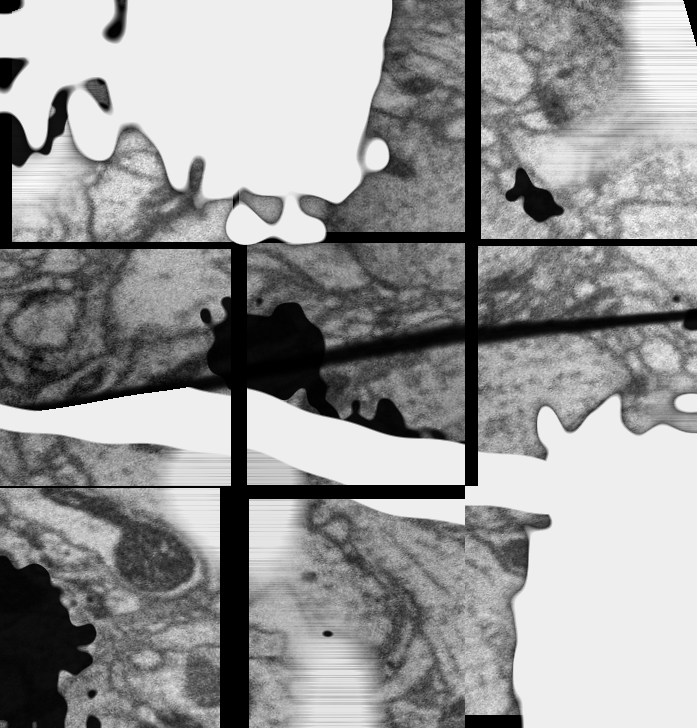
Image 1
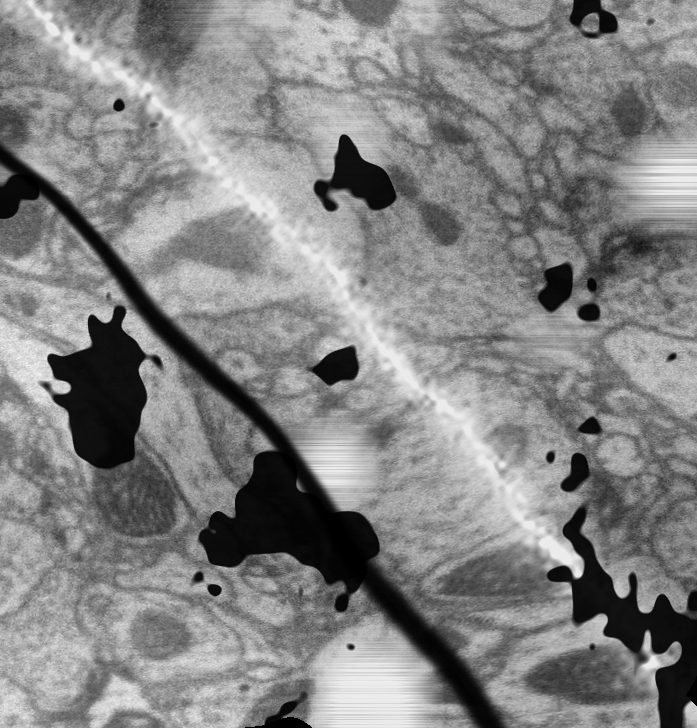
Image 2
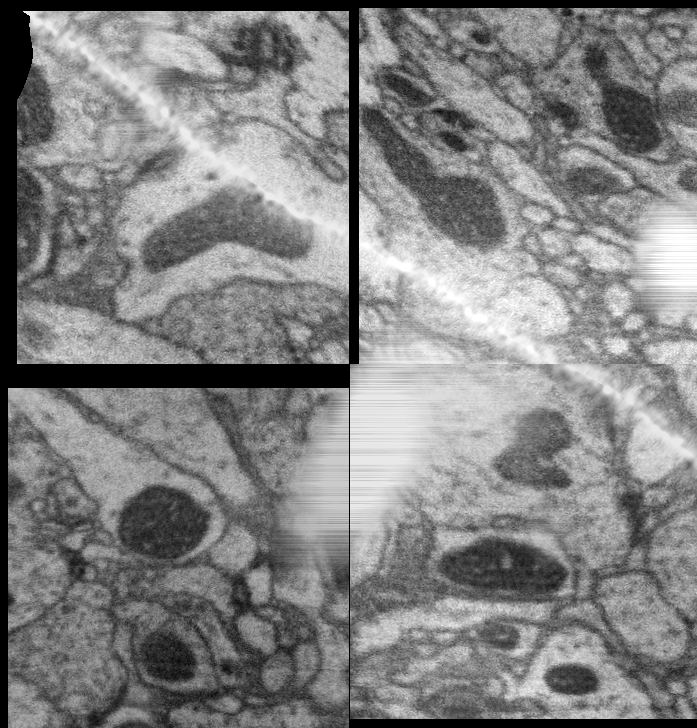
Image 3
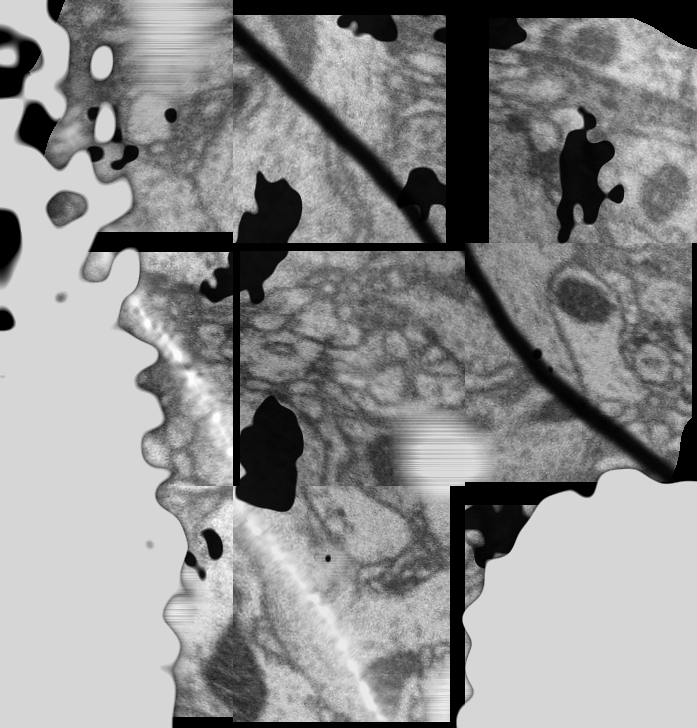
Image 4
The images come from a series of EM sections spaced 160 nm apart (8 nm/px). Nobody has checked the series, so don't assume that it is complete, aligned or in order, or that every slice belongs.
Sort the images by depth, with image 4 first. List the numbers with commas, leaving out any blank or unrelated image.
4, 1, 2, 3

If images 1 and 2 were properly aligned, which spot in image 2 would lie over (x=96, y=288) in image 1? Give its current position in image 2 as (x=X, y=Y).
(x=116, y=242)

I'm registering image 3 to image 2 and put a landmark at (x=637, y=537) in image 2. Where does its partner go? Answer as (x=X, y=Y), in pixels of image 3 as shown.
(x=650, y=563)

